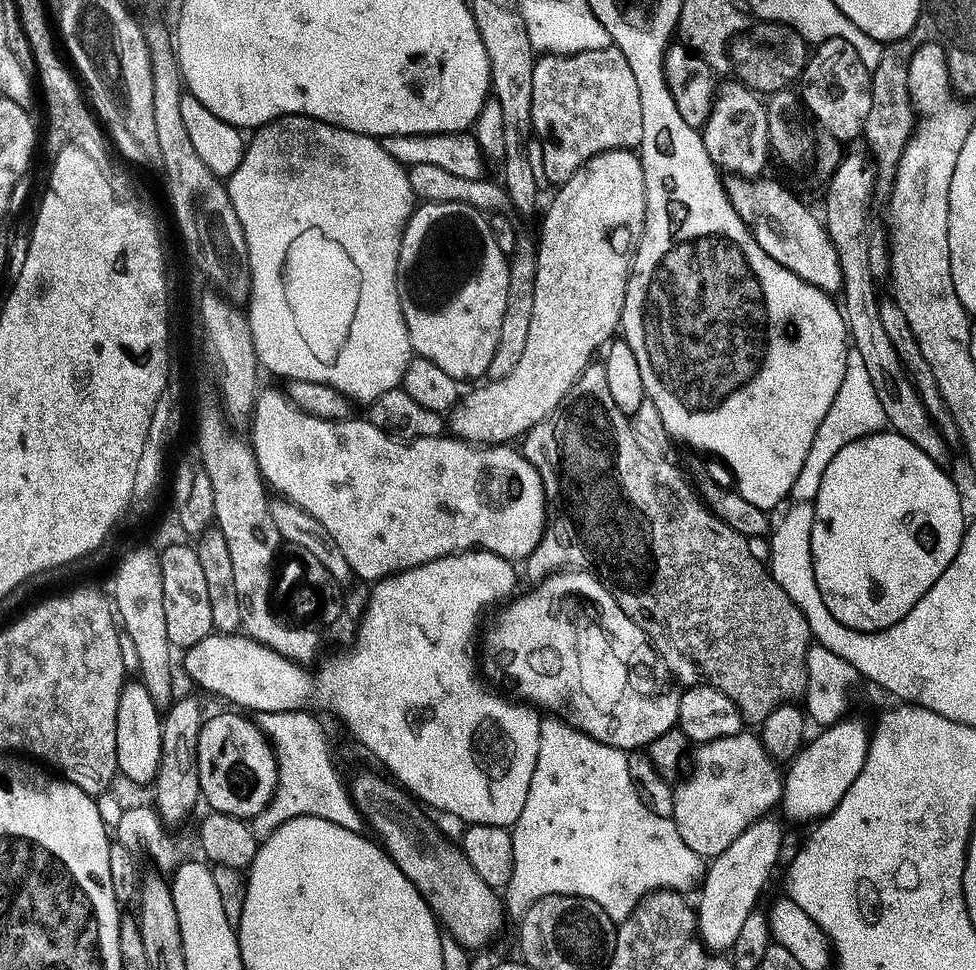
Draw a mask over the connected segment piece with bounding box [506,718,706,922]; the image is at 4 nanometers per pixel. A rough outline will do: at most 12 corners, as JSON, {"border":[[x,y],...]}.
{"border":[[540,725],[506,908],[598,902],[617,922],[699,889],[629,753]]}

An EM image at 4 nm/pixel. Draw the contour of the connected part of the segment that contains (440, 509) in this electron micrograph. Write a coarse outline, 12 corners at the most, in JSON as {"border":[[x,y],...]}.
{"border":[[261,391],[265,485],[358,581],[548,524],[523,451],[405,442]]}

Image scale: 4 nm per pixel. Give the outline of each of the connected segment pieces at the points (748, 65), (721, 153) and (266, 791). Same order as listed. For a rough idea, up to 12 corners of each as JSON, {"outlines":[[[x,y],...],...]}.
{"outlines":[[[786,24],[732,41],[737,81],[775,94],[808,69],[810,45]],[[719,85],[702,135],[725,173],[760,178],[768,109],[751,87]],[[247,715],[201,730],[211,811],[251,822],[280,779],[276,753]]]}

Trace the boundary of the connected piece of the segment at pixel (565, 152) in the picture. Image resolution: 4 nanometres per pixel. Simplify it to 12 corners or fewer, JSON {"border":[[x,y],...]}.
{"border":[[614,46],[541,55],[532,130],[567,184],[635,149],[638,101]]}

